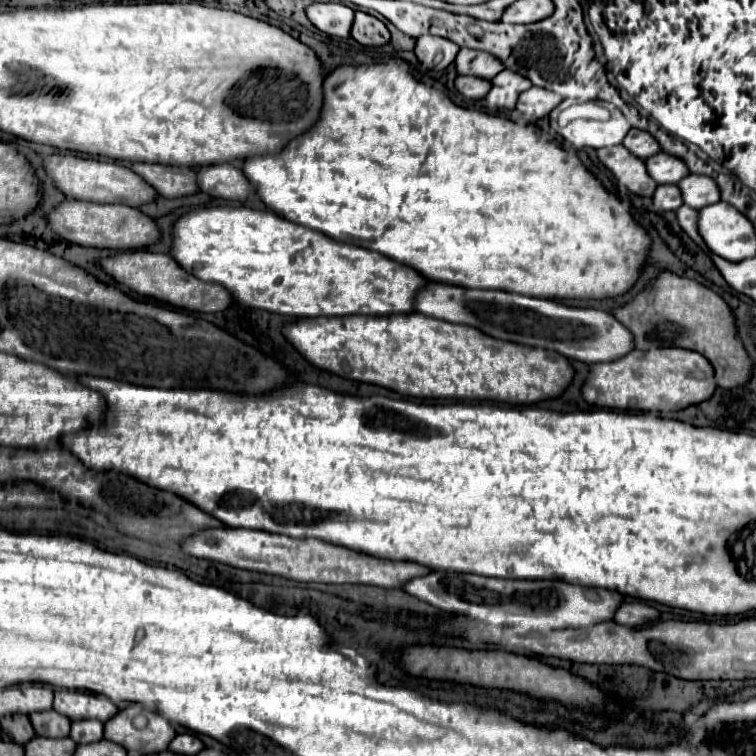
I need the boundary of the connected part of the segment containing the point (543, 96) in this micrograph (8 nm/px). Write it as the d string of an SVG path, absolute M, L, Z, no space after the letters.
M530 87L528 91L524 91L518 99L518 105L516 109L520 113L524 113L526 117L530 119L542 119L546 117L558 103L562 101L560 95L548 91L548 89L542 89L542 87Z

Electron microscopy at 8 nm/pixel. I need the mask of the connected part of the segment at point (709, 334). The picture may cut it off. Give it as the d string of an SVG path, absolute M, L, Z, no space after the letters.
M666 271L654 281L654 285L634 297L632 303L616 309L614 317L634 333L636 349L648 351L652 347L680 347L702 353L712 361L720 387L734 389L752 377L754 363L748 359L742 339L738 337L732 309L718 293L698 281Z

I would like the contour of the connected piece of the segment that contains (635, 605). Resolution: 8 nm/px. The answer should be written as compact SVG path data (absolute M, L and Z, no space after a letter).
M632 601L632 603L622 603L620 609L616 611L616 617L614 621L620 623L620 625L626 625L626 627L640 627L640 625L646 625L650 621L656 621L660 617L660 611L646 605L646 603L638 603L638 601Z

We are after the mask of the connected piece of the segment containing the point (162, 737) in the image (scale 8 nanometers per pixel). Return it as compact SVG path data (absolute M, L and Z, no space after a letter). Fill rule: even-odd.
M130 705L122 709L118 715L114 715L110 721L104 723L104 737L122 745L126 751L138 751L138 753L160 753L168 749L168 743L176 737L170 723L156 715L140 709L140 705ZM136 715L146 715L148 723L144 729L134 727Z

